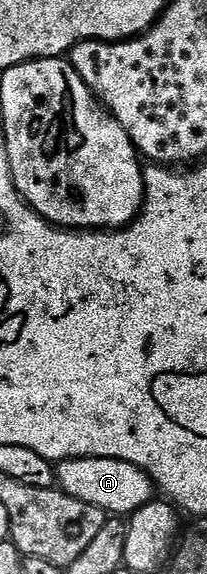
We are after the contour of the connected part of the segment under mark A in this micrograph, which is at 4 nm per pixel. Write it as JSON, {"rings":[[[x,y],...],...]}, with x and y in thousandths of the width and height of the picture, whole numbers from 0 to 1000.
{"rings":[[[348,796],[329,803],[285,803],[271,810],[271,845],[304,859],[348,862],[348,869],[444,876],[444,883],[483,883],[498,894],[570,904],[623,902],[628,895],[676,890],[676,883],[754,866],[739,834],[676,812],[599,800]]]}

